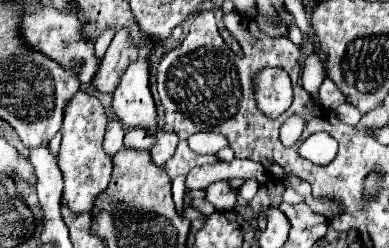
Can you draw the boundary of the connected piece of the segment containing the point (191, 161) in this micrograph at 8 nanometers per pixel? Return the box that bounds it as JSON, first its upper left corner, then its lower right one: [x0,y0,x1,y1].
[165,140,219,178]

